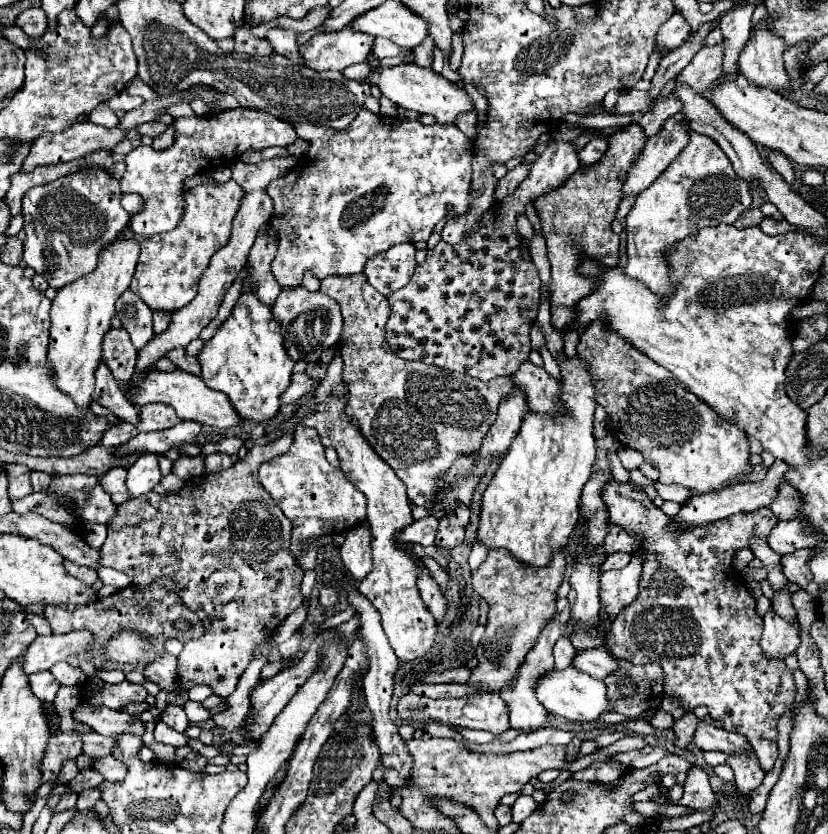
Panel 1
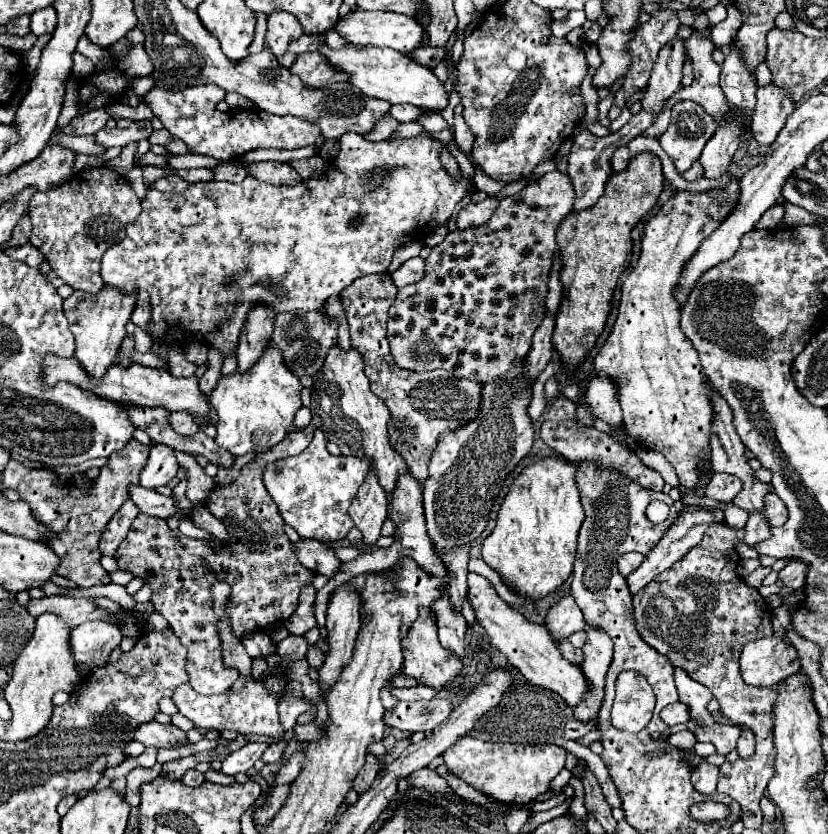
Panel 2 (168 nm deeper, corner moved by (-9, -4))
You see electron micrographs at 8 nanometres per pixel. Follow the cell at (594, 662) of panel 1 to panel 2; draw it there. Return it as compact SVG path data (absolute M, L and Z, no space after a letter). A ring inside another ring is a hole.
M559 639L557 641L557 649L561 651L561 655L573 663L573 665L581 665L581 657L583 657L583 651L581 649L575 649L567 639Z

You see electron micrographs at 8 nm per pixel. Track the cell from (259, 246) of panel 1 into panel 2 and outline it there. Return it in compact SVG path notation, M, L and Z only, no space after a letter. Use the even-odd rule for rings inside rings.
M253 309L253 313L249 313L237 349L237 365L241 373L249 371L263 355L273 335L273 321L275 313L269 313L269 309Z

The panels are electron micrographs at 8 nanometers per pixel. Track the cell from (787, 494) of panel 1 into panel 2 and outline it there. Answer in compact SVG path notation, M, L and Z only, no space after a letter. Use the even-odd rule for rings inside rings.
M767 493L763 497L763 509L761 515L767 519L767 523L771 527L779 527L787 521L787 513L785 513L785 505L783 501L775 495L775 493Z

